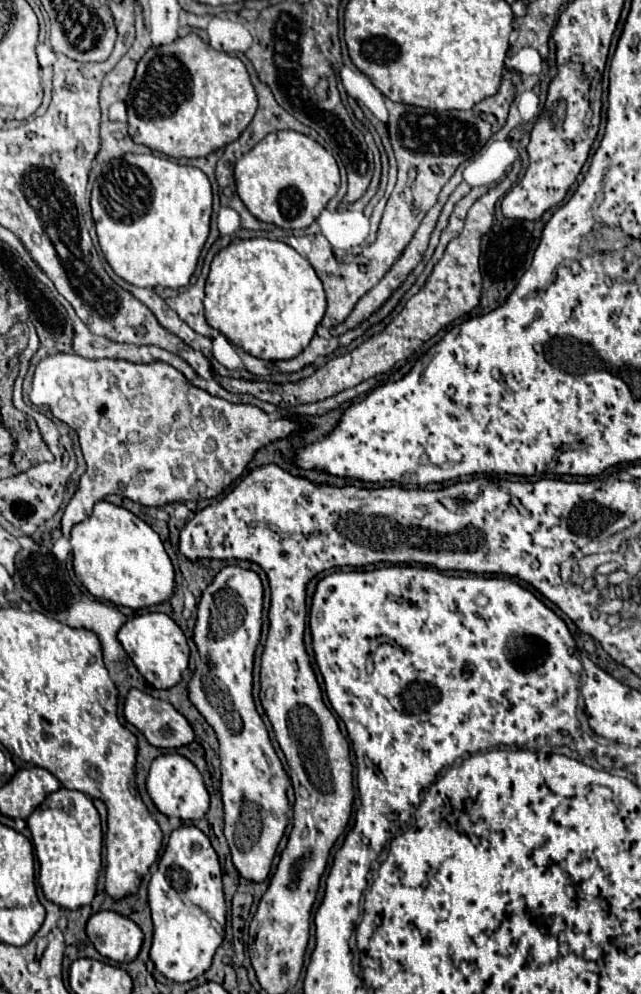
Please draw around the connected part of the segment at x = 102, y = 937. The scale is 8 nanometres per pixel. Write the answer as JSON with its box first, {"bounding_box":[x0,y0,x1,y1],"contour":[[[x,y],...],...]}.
{"bounding_box":[87,911,143,963],"contour":[[[115,911],[93,913],[87,921],[87,935],[103,957],[117,963],[133,961],[143,943],[141,929]]]}

